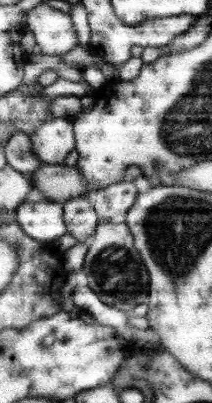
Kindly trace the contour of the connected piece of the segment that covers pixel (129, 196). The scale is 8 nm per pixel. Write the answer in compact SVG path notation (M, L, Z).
M122 180L96 190L91 196L98 213L97 219L110 219L112 223L124 223L127 211L133 206L138 190L132 181Z

